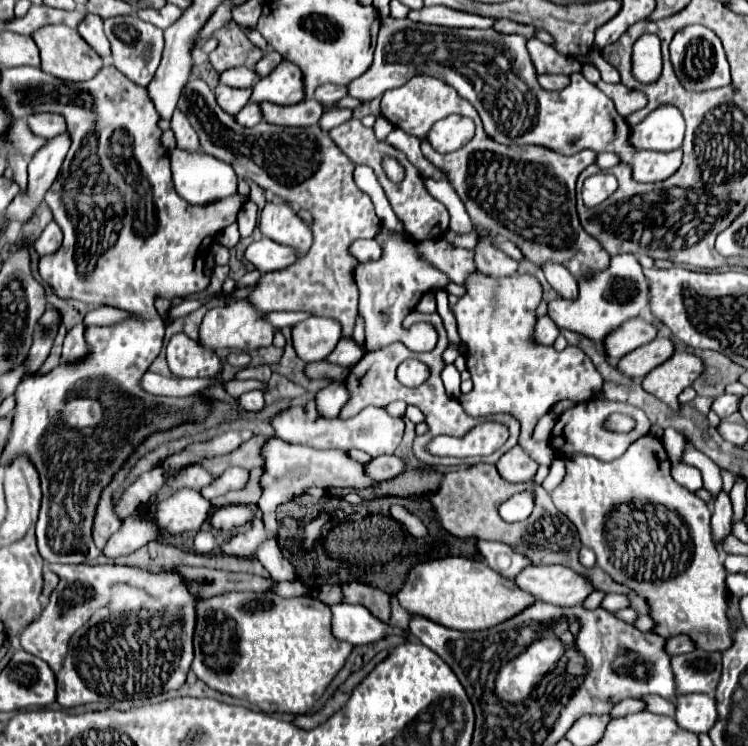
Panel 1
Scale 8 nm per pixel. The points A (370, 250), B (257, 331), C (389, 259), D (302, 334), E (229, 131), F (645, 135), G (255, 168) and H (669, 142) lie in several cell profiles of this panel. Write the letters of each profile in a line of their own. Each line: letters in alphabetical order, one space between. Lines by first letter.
A
B
C
D
E G
F H

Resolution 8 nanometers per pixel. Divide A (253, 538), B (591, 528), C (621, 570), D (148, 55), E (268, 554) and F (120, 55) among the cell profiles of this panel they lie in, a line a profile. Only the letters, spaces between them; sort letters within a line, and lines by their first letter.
A
B C
D F
E

